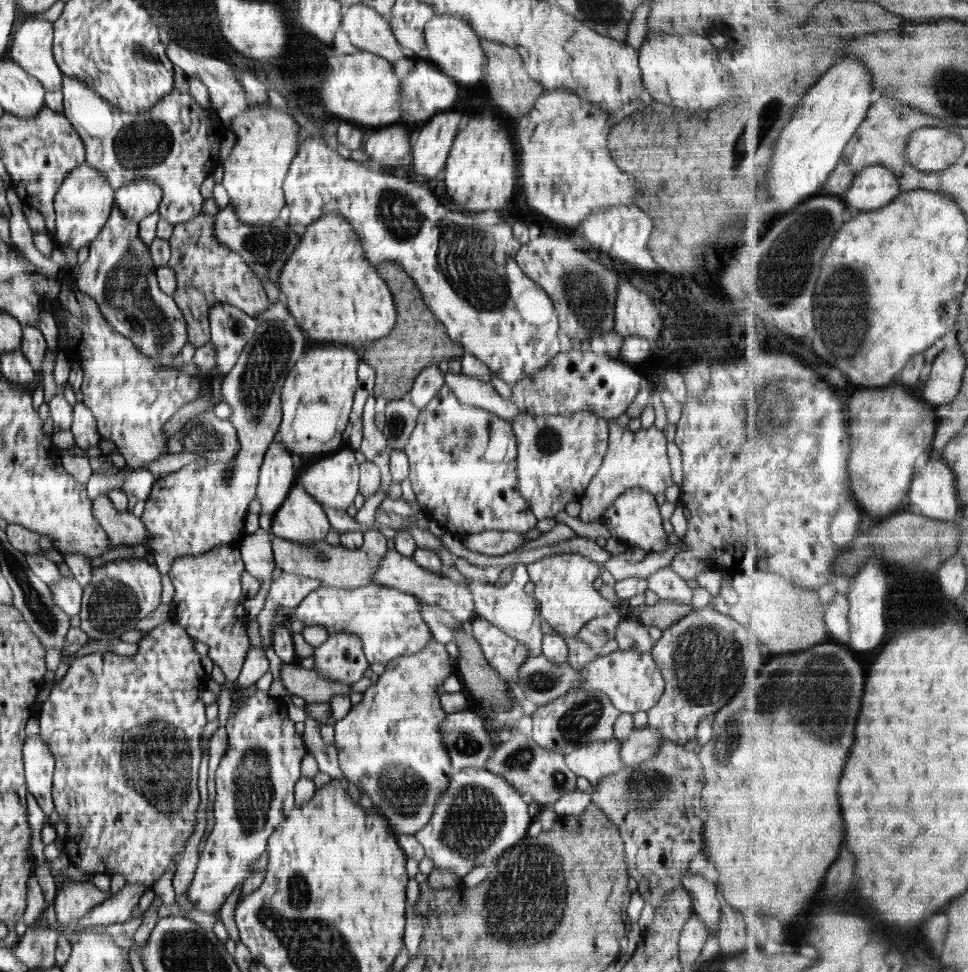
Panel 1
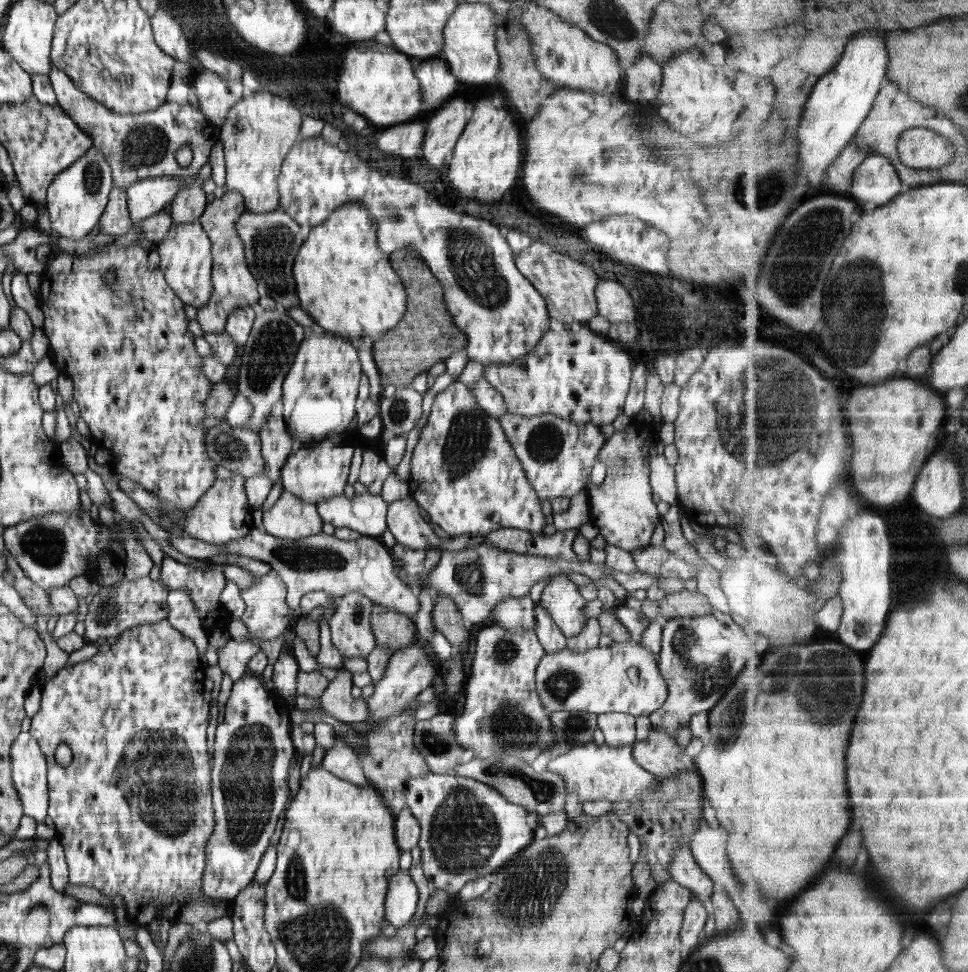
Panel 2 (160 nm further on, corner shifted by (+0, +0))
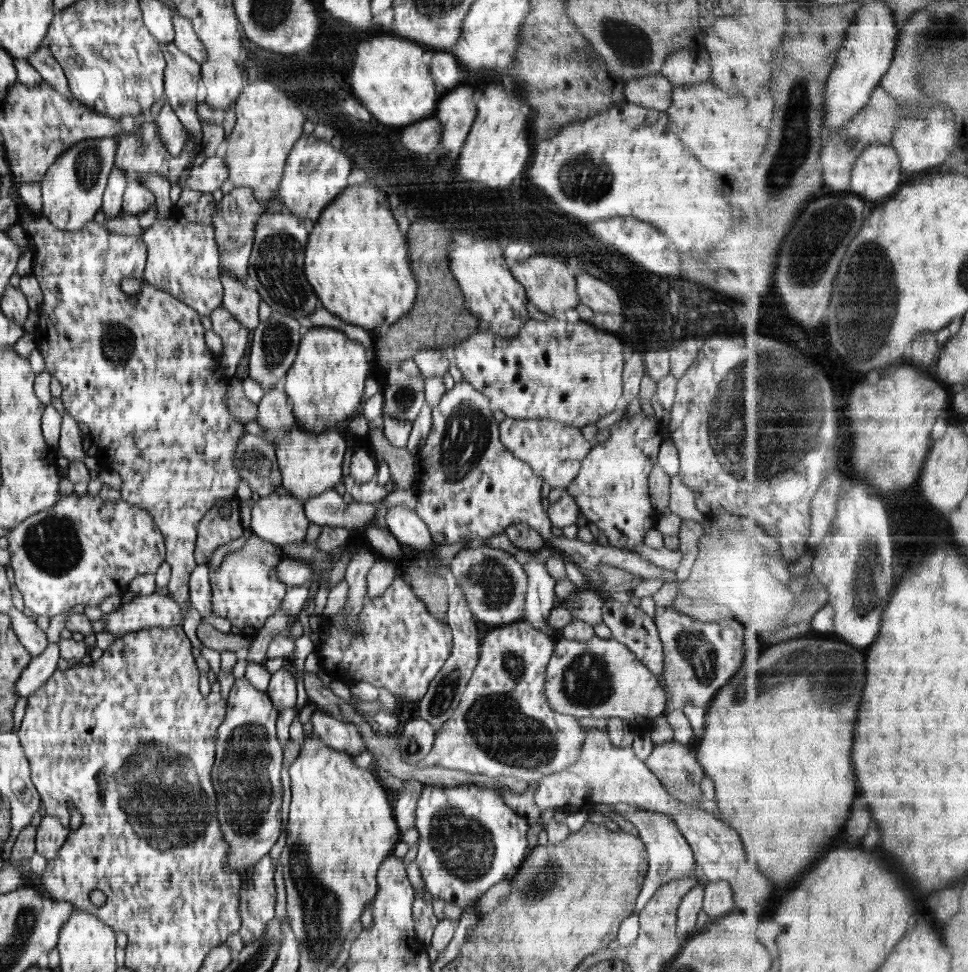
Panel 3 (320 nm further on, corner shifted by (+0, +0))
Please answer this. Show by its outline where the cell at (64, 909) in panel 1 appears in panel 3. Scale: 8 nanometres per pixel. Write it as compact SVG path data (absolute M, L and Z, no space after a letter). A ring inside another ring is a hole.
M45 811L42 812L43 818L36 830L36 853L44 857L48 863L50 860L56 860L60 854L60 848L63 848L68 830L60 824L56 816L48 816Z

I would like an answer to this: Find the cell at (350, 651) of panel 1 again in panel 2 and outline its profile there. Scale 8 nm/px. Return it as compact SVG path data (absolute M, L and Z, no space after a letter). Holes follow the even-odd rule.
M352 591L339 598L337 609L329 621L331 641L344 658L367 658L377 646L376 637L370 626L371 600L363 592Z

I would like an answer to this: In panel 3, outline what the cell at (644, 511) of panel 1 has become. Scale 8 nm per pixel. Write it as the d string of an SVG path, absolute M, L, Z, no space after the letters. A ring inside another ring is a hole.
M634 414L610 428L610 436L590 449L582 461L576 478L568 484L566 494L576 501L580 512L607 536L610 546L641 545L646 532L652 531L659 512L652 507L649 476L656 464L661 443L662 425L646 414Z

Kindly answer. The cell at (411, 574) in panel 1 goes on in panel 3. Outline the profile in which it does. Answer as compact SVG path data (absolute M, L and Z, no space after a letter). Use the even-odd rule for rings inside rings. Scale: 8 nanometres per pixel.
M481 542L466 545L451 560L448 578L464 593L471 614L493 628L523 620L528 577L514 555Z

